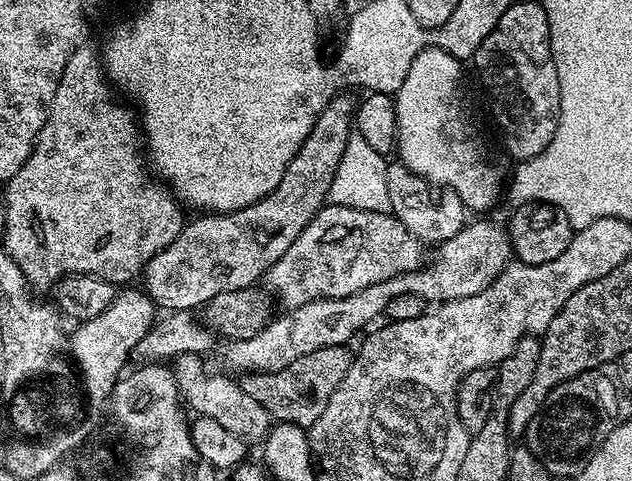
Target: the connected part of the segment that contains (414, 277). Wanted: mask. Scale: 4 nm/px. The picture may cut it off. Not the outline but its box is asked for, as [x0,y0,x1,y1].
[223,217,513,373]

